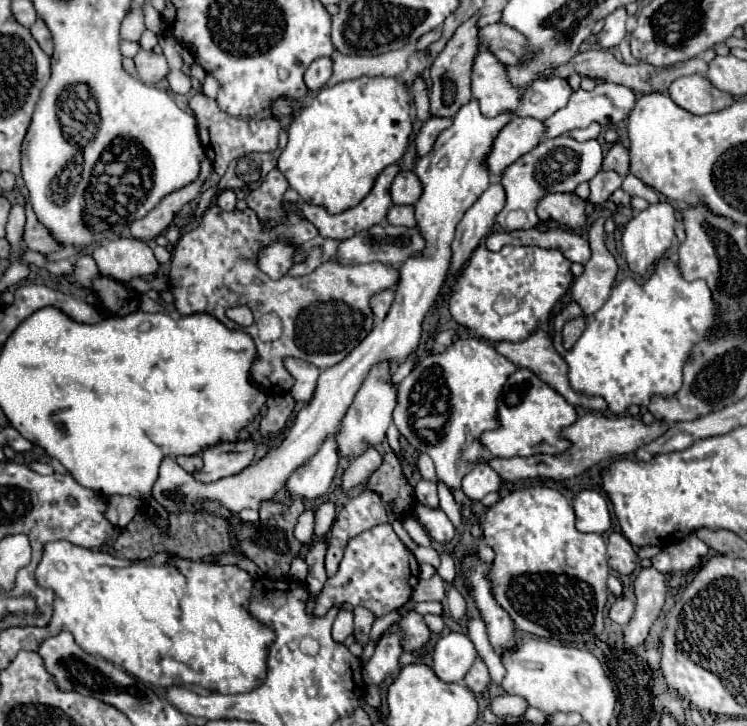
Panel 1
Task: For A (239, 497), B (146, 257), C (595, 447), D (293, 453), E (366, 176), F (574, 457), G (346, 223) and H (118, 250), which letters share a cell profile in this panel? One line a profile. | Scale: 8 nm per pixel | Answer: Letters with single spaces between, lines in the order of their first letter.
A D
B H
C F
E
G

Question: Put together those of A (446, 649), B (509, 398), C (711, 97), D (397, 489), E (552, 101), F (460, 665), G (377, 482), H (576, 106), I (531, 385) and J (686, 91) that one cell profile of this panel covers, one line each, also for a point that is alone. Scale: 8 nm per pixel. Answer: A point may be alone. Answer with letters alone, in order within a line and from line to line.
A F
B I
C J
D G
E
H

